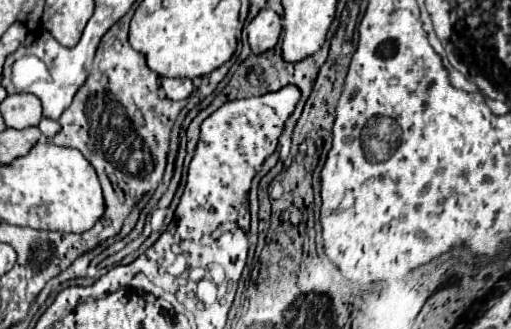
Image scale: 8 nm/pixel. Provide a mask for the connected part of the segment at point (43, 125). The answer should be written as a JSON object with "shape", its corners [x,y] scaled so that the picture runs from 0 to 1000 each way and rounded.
{"shape":[[[84,356],[84,362],[80,362],[80,374],[76,374],[76,392],[80,392],[80,404],[84,404],[84,410],[104,416],[104,410],[112,410],[112,398],[119,398],[119,380],[115,380],[115,368],[108,368],[108,362]]]}

